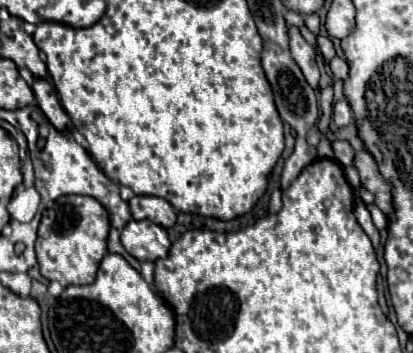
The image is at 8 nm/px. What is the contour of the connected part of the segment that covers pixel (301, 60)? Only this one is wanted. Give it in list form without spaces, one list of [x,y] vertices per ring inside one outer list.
[[[296,27],[288,29],[288,37],[290,37],[290,53],[292,53],[294,61],[302,69],[302,73],[304,73],[306,81],[310,83],[310,87],[316,89],[318,81],[320,81],[320,71],[318,71],[316,59],[314,59],[314,47],[304,41],[302,33]]]

